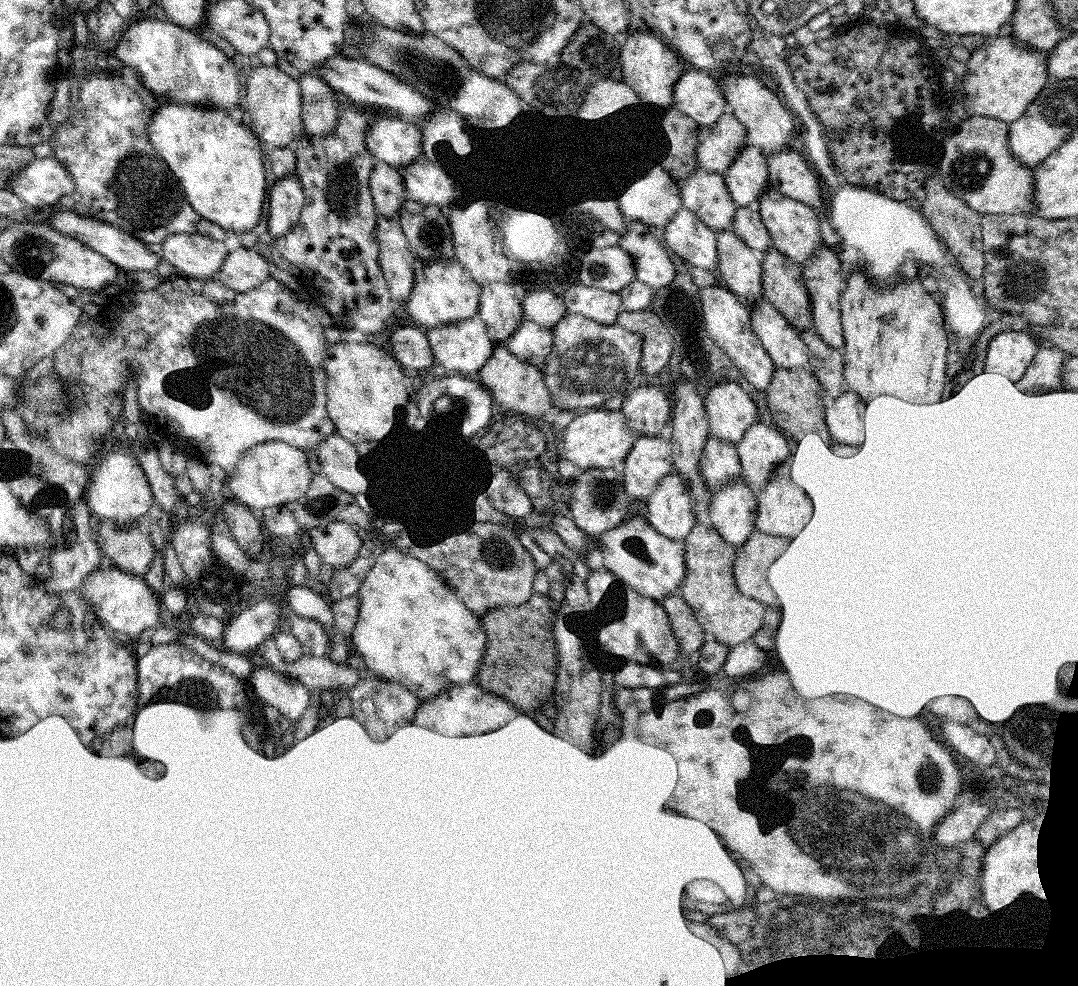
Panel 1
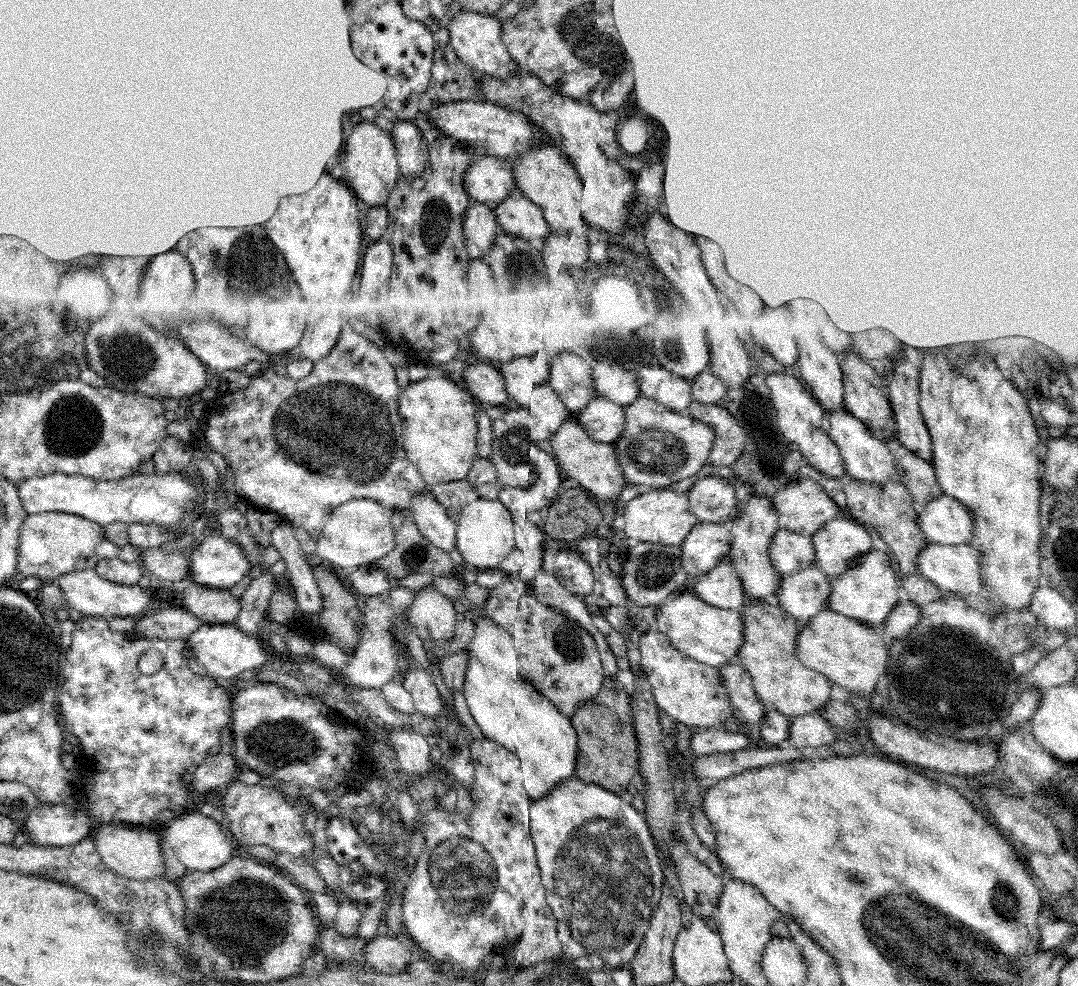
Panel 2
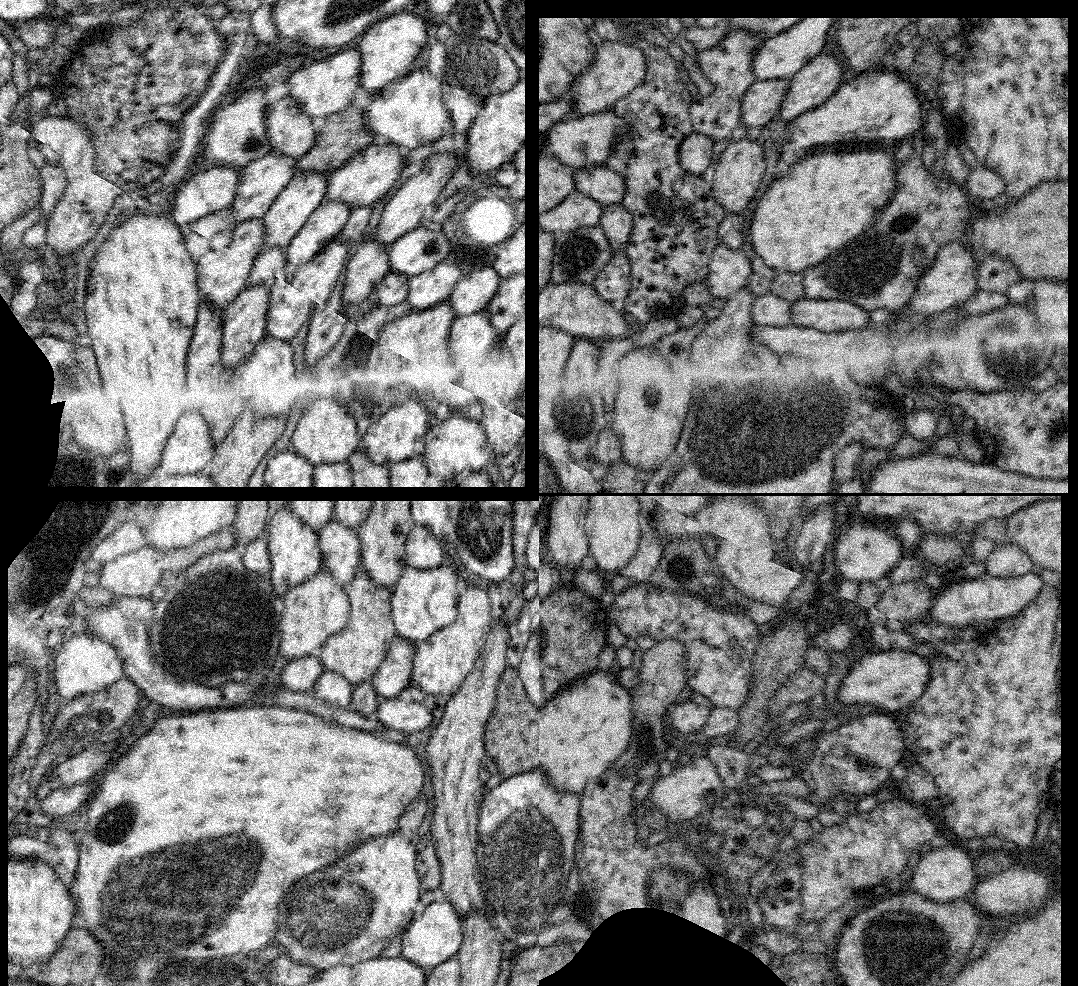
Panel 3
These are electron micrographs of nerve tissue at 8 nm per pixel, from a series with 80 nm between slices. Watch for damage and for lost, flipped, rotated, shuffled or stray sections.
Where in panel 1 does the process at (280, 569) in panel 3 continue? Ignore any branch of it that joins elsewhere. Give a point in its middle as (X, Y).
(787, 505)

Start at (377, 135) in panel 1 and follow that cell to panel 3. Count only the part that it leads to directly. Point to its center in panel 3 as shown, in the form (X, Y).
(601, 184)

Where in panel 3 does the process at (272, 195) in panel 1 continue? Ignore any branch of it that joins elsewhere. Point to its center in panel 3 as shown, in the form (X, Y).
(731, 271)

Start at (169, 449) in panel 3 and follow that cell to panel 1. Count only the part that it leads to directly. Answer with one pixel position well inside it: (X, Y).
(847, 420)

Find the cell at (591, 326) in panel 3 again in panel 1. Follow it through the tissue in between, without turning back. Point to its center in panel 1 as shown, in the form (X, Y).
(444, 294)

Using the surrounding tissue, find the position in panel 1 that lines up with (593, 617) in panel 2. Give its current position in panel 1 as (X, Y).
(530, 541)

